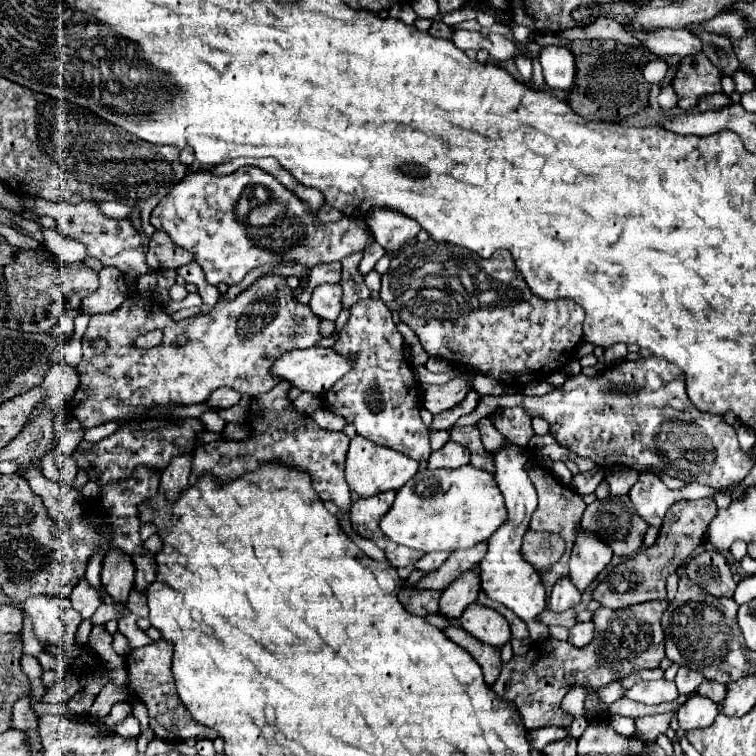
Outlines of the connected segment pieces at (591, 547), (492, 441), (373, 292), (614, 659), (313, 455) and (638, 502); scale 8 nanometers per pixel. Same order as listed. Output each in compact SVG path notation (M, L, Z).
M578 530L576 542L574 542L574 550L570 556L570 580L572 584L584 592L594 578L610 564L612 560L612 552L610 548L606 548L606 544L602 544L600 538L592 538L586 536L586 532Z
M482 418L476 428L480 430L480 436L482 436L482 444L488 452L494 452L494 448L498 448L498 444L502 444L502 434L494 428L492 420L490 418Z
M370 272L366 278L364 278L368 290L370 290L370 298L378 298L380 296L380 274L378 272Z
M652 600L652 602L642 602L642 604L634 604L628 608L620 608L620 610L610 610L610 608L598 608L594 612L594 640L582 648L576 648L568 642L558 642L558 640L546 640L546 642L538 642L532 644L530 652L524 656L514 656L508 664L502 666L502 674L496 680L496 684L492 686L492 690L502 696L504 700L512 702L522 718L522 724L526 726L526 730L534 730L534 728L542 728L548 724L554 726L564 726L568 728L570 722L574 720L570 714L564 714L560 708L562 698L568 692L568 686L574 684L582 684L582 686L592 686L594 692L590 692L588 702L590 708L594 708L592 704L602 704L598 702L598 688L612 682L612 680L622 680L628 674L640 670L640 668L658 668L660 662L664 660L664 628L660 624L662 612L668 608L668 600Z
M276 384L270 392L252 398L250 418L252 434L246 440L230 442L230 440L216 440L210 444L198 444L194 450L190 484L194 484L200 476L212 474L220 484L236 480L248 472L260 468L260 464L278 462L290 468L298 468L306 472L312 480L314 492L322 500L334 500L338 508L350 508L350 488L344 478L344 462L348 452L348 436L342 432L328 432L328 430L304 430L306 424L312 424L308 416L296 412L292 402L288 400L290 384Z
M644 472L644 474L640 474L638 482L630 488L630 500L632 500L632 504L634 504L636 514L638 514L648 526L660 528L666 510L668 510L676 500L684 500L684 498L690 498L690 500L694 498L694 500L696 500L696 498L704 498L704 496L714 496L716 492L720 492L720 490L710 488L710 486L702 486L702 484L698 484L698 482L688 484L688 486L682 488L682 490L670 490L670 488L660 480L658 474L654 474L654 472Z

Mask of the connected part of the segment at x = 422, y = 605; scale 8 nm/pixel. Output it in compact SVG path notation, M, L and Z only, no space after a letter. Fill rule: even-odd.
M410 586L400 590L402 606L408 612L422 616L422 618L438 612L438 596L440 596L440 592L418 592L418 596L414 596L414 592L410 592Z

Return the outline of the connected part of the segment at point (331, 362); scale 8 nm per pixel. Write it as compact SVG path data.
M306 348L282 354L270 368L272 378L280 378L302 392L326 394L350 370L350 360L338 356L332 348Z

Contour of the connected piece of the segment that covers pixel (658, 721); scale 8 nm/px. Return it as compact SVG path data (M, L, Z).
M670 712L670 714L658 714L658 716L642 716L642 718L636 718L638 734L642 738L656 740L658 734L664 734L668 730L668 724L670 724L670 718L672 716L674 716L674 712Z

